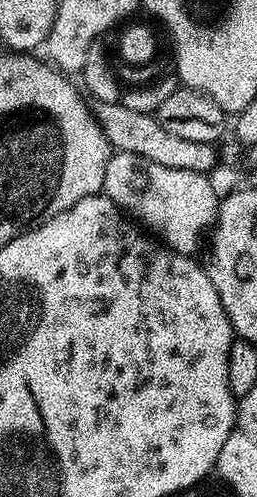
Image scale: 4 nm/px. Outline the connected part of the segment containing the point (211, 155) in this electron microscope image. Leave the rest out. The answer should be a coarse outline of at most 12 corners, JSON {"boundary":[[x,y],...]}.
{"boundary":[[123,101],[96,102],[109,147],[207,174],[213,143],[166,132]]}

